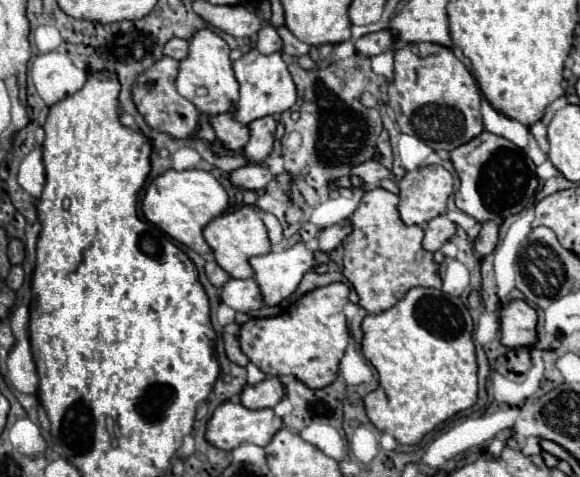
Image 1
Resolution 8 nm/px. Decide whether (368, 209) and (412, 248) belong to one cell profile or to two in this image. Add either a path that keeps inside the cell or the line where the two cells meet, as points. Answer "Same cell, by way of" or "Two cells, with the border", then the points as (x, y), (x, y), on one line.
Same cell, by way of (387, 229)

